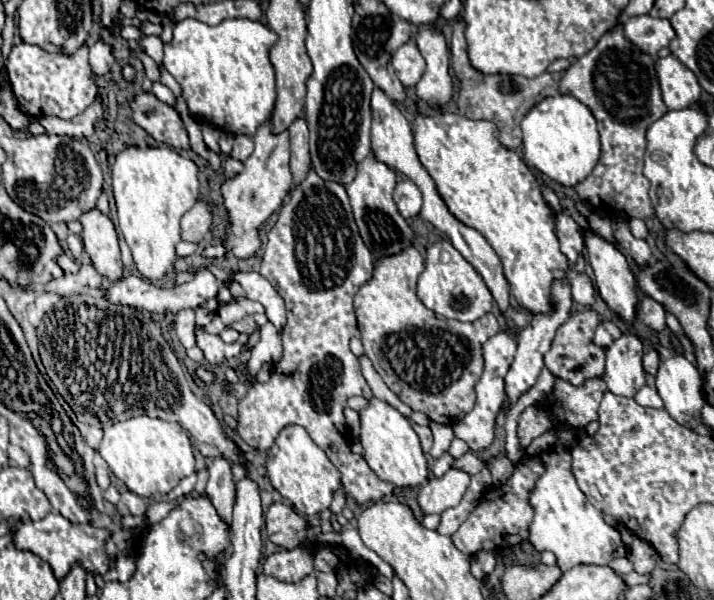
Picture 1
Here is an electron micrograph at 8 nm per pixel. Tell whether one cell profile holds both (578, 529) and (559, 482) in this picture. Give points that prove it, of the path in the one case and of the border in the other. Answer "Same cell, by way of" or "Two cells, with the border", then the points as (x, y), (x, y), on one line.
Same cell, by way of (573, 523)

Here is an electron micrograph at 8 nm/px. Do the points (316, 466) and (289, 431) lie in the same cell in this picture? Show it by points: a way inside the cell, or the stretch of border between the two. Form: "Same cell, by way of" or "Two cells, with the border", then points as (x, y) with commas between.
Same cell, by way of (305, 446)

